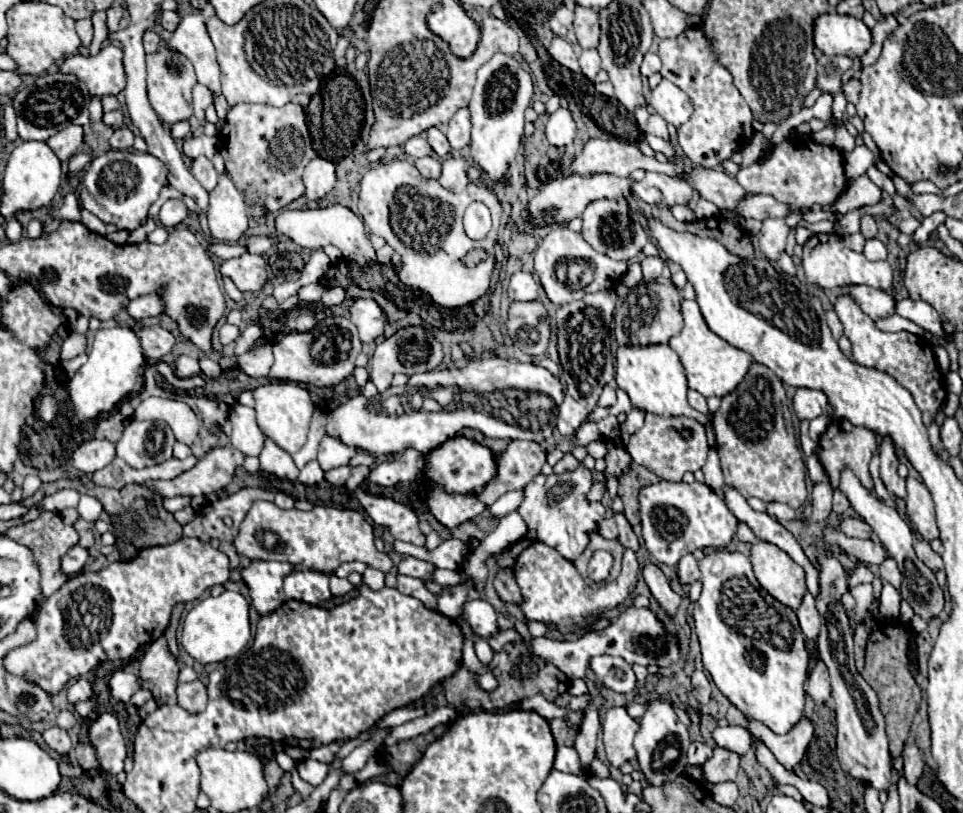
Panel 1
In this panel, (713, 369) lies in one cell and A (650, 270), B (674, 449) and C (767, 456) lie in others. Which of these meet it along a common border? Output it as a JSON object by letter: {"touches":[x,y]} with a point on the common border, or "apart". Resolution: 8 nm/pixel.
{"A":"apart","B":"apart","C":{"touches":[740,382]}}

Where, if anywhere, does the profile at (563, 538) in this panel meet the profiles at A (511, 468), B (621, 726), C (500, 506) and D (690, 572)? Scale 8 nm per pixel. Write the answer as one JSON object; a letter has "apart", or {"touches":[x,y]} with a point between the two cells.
{"A":{"touches":[531,479]},"B":"apart","C":{"touches":[522,500]},"D":"apart"}

